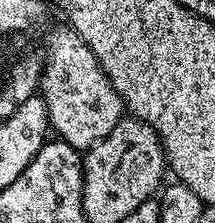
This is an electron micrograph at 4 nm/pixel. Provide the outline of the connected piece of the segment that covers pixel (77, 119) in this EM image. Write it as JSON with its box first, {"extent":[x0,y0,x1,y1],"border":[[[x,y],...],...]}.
{"extent":[40,23,124,151],"border":[[[66,23],[50,37],[50,57],[48,53],[48,67],[42,70],[40,96],[46,101],[49,128],[79,151],[88,150],[104,139],[124,116],[124,106],[116,87],[112,87],[88,43],[84,43],[77,31]]]}

